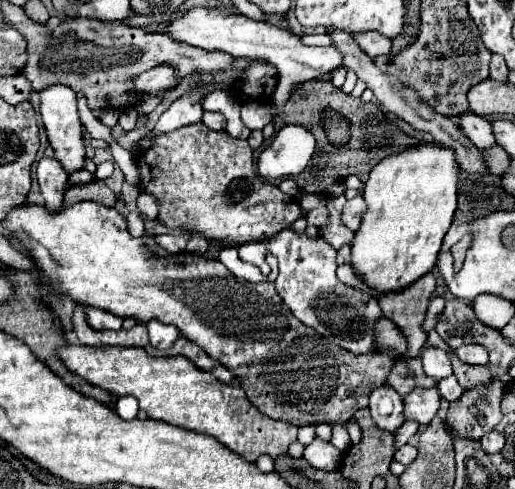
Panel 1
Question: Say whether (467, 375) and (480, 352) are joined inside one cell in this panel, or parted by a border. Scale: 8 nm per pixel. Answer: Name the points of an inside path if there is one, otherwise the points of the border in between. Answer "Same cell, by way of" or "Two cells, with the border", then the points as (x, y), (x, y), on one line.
Two cells, with the border (455, 349), (455, 355), (464, 364), (481, 367), (490, 366)

